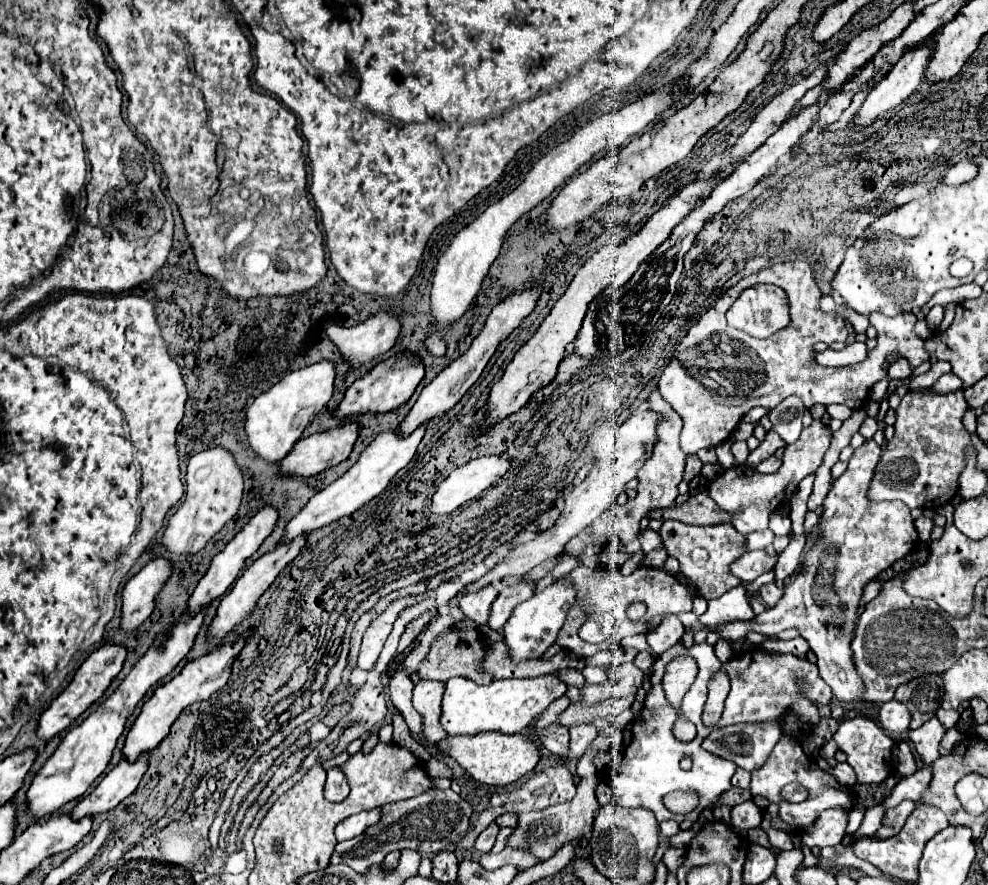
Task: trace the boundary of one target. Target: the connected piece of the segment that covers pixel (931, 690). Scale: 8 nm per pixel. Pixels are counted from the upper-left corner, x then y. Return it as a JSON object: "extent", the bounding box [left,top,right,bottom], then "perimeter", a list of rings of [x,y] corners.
{"extent":[894,674,944,728],"perimeter":[[[926,674],[910,680],[910,684],[902,684],[896,690],[894,698],[910,710],[912,714],[910,728],[920,728],[926,720],[930,720],[940,710],[942,692],[944,692],[942,676]]]}

